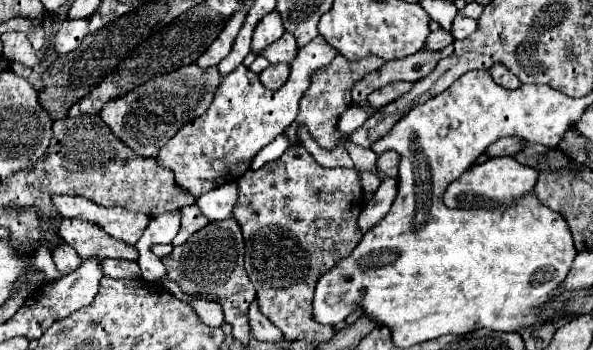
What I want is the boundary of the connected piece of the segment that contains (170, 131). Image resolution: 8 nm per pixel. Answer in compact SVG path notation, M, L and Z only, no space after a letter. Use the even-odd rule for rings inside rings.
M192 63L174 71L170 83L164 83L162 77L160 79L156 77L144 83L142 87L136 87L134 91L126 93L124 97L116 97L108 101L102 107L100 115L102 115L102 121L112 129L112 133L120 141L130 145L142 157L154 157L160 151L160 147L182 129L182 125L206 113L220 81L222 77L216 67L208 67L202 71L196 63Z

